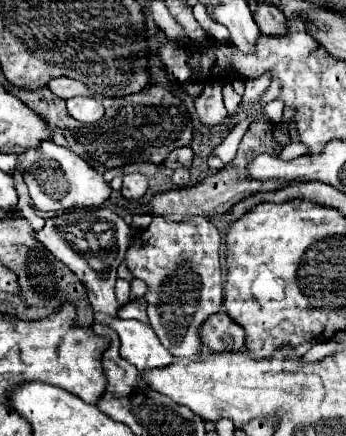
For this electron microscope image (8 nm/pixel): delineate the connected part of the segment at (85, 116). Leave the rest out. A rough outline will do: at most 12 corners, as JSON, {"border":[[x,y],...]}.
{"border":[[90,96],[66,100],[72,118],[98,122],[104,106]]}

